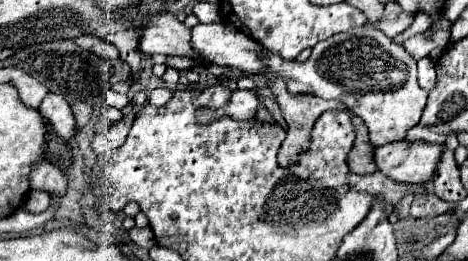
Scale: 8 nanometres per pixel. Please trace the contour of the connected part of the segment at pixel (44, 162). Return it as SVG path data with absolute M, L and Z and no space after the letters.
M40 159L32 167L30 185L32 185L32 189L64 195L66 193L66 175L60 167L50 163L48 159Z

